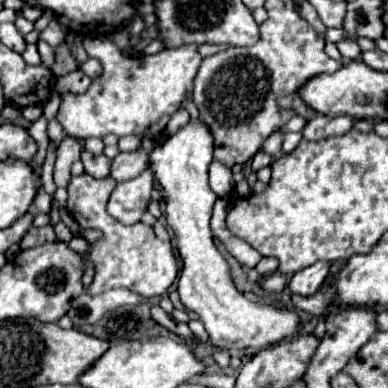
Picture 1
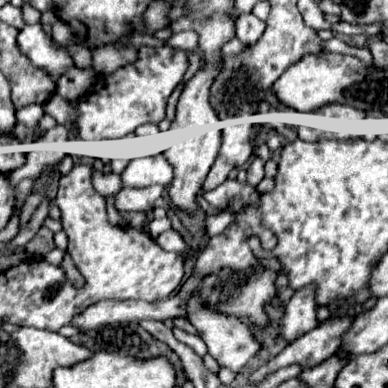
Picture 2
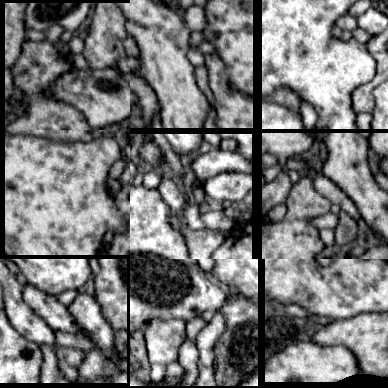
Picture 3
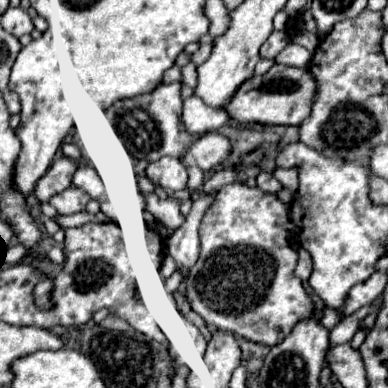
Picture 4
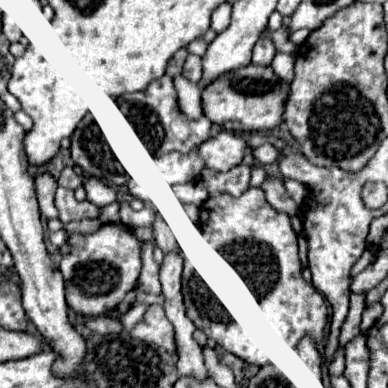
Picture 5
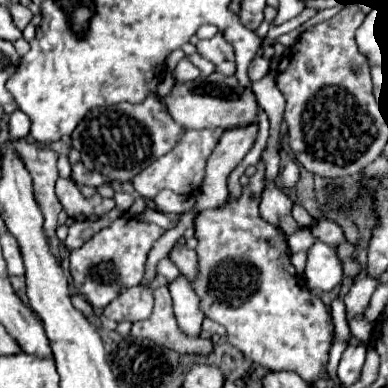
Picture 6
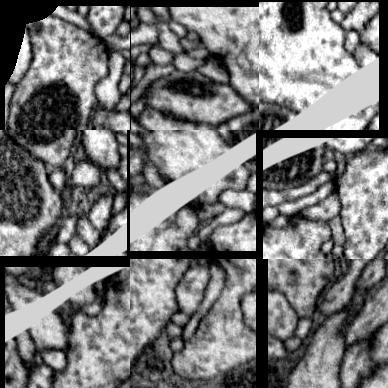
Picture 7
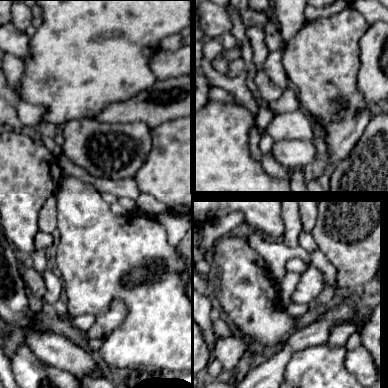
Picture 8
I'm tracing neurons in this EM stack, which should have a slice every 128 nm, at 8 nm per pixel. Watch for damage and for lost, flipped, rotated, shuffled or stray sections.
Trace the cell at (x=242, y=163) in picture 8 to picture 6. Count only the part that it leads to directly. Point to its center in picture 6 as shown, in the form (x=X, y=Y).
(x=183, y=168)

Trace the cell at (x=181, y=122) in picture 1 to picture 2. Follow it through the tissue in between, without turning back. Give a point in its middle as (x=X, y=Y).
(x=171, y=109)

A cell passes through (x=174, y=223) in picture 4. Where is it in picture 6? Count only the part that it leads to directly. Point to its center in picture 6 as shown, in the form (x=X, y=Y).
(x=186, y=260)

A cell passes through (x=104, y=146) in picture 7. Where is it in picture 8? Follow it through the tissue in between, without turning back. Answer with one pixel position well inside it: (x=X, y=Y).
(x=290, y=154)

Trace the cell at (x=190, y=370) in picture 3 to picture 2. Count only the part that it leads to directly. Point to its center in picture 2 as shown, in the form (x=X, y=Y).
(x=195, y=343)

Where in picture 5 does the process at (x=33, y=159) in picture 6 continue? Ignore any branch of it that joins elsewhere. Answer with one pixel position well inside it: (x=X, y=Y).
(x=46, y=186)

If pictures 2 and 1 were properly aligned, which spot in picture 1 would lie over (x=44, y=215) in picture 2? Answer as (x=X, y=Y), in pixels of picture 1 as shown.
(x=44, y=208)

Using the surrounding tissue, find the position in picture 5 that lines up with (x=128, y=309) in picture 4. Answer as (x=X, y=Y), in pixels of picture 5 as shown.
(x=133, y=310)

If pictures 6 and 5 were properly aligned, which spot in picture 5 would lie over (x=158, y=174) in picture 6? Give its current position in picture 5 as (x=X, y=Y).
(x=167, y=166)

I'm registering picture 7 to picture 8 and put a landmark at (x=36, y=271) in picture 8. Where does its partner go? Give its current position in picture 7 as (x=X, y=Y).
(x=359, y=275)

